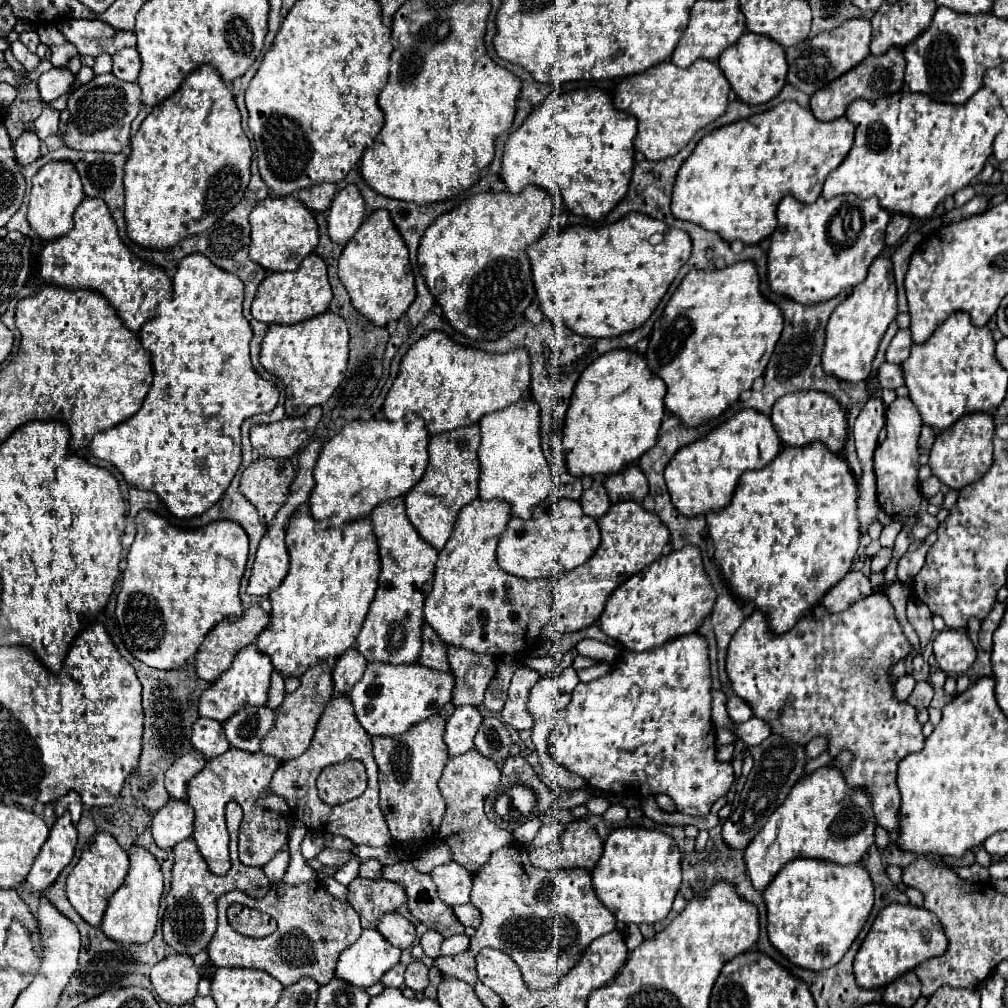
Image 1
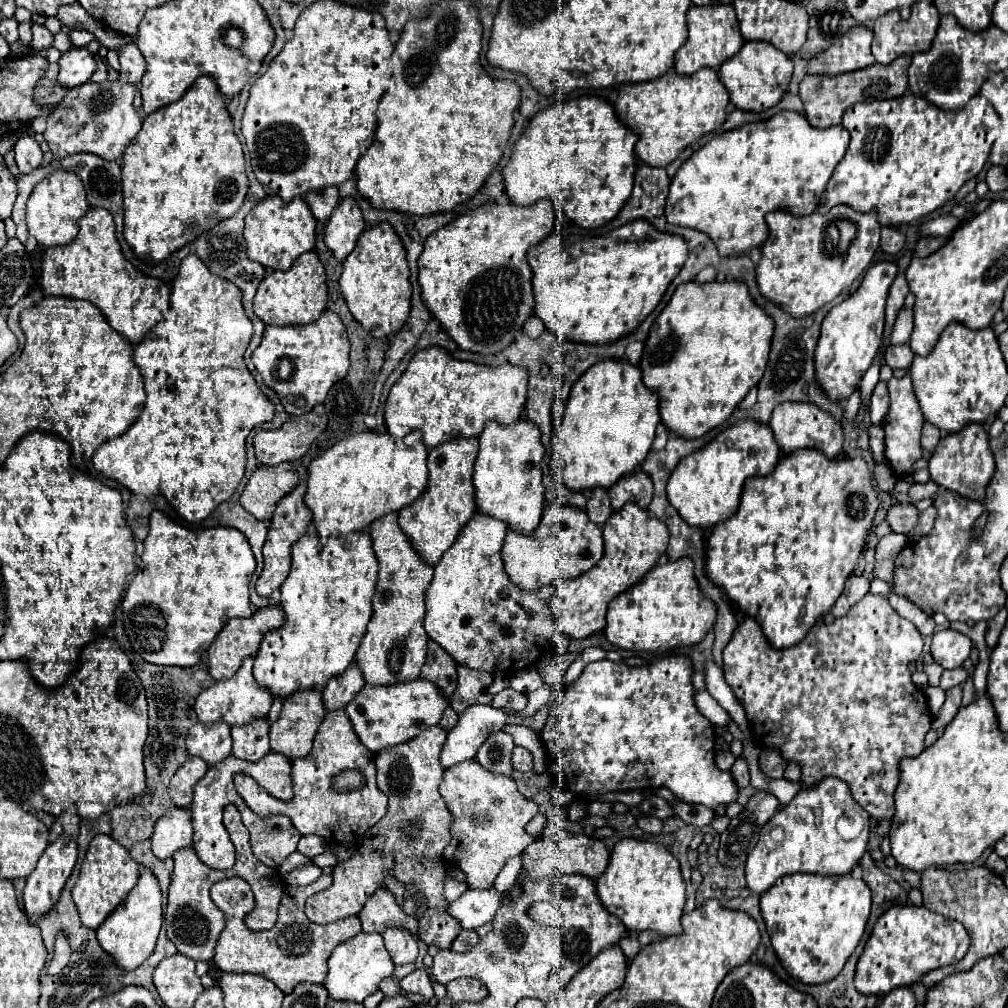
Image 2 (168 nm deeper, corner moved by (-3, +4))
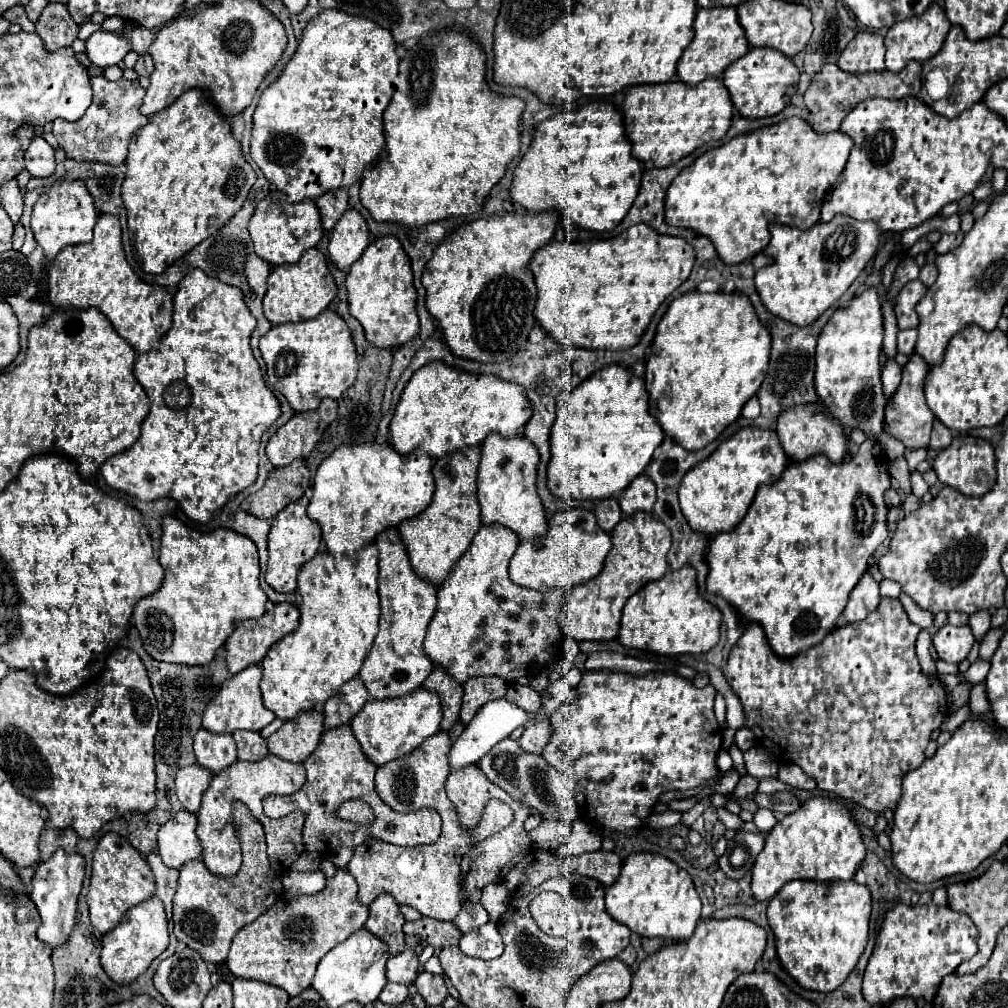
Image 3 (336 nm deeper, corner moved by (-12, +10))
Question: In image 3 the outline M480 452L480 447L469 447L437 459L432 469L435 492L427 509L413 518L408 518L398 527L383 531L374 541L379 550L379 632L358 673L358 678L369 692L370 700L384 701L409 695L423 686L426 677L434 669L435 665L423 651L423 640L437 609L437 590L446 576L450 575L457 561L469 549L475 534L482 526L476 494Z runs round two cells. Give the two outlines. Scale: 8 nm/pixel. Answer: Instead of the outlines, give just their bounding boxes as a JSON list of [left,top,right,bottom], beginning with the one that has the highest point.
[[396,447,482,588],[358,528,438,701]]

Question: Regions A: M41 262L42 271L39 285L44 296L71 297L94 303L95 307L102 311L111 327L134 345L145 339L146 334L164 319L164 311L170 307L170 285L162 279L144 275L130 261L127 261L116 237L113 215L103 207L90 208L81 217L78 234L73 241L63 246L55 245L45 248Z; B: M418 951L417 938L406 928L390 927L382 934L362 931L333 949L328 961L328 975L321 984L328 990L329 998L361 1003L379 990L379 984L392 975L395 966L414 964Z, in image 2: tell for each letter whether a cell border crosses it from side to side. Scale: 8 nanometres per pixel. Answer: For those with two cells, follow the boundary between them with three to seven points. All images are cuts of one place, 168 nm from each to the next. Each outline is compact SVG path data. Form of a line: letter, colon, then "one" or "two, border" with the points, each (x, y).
A: one
B: two, border (382, 934), (383, 944), (395, 965)

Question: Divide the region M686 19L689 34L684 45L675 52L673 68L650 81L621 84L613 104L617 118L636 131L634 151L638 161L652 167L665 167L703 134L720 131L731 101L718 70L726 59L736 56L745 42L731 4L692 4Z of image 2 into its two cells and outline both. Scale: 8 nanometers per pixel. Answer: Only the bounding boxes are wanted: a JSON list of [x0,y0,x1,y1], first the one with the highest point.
[[673,4,745,75],[613,67,731,167]]

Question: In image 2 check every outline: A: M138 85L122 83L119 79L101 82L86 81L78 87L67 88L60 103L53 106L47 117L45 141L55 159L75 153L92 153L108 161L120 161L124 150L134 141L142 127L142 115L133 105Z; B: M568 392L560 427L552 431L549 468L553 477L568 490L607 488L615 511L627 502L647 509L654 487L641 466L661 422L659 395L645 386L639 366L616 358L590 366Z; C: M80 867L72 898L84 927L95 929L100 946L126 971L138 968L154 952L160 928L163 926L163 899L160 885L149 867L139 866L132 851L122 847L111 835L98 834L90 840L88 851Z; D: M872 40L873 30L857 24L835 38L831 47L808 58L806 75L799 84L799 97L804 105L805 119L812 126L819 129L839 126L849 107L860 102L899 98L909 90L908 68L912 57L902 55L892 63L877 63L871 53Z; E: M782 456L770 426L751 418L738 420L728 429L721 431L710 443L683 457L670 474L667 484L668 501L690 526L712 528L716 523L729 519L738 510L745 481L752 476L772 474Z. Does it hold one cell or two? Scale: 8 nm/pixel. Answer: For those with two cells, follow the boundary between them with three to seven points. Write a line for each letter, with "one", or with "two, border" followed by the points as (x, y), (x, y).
A: one
B: two, border (640, 468), (637, 467), (631, 473), (625, 474), (607, 488)
C: two, border (140, 867), (135, 884), (96, 930)
D: two, border (875, 62), (859, 69), (832, 76), (806, 75)
E: one

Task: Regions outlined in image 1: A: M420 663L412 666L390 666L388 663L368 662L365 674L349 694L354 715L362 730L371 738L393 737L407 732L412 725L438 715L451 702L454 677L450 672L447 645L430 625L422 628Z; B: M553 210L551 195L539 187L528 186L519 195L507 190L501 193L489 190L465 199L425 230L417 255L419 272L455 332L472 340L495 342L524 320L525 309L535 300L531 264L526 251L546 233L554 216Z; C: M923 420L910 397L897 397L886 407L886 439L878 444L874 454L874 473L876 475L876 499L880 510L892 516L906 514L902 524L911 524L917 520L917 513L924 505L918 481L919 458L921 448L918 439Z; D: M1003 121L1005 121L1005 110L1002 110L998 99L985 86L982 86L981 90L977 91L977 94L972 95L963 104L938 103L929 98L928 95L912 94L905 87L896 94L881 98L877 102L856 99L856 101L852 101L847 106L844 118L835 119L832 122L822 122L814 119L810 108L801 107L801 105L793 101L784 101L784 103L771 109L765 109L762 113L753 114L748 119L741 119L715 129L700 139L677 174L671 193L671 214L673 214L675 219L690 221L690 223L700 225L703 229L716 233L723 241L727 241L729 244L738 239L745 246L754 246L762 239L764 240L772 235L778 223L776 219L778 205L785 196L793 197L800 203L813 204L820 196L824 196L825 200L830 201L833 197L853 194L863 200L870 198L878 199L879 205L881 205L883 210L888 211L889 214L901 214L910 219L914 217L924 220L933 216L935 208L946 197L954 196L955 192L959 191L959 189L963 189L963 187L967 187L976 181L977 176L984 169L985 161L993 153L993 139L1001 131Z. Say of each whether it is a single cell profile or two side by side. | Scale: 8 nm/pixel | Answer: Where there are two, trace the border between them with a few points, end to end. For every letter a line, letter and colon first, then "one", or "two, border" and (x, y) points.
A: two, border (419, 664), (444, 673), (449, 672)
B: one
C: one
D: two, border (844, 118), (854, 126), (853, 142), (840, 163), (822, 182), (820, 195)

